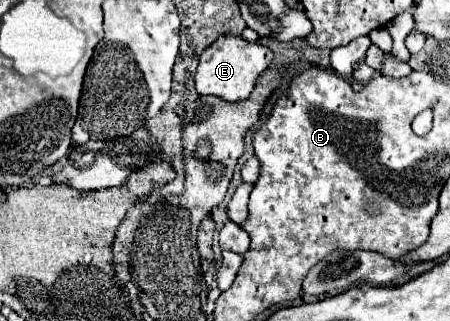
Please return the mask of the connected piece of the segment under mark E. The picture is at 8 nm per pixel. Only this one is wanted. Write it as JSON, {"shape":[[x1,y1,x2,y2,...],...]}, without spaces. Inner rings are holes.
{"shape":[[224,34,212,46,208,46,202,52,198,70,194,74,196,90,202,96,208,96,208,94,218,96,224,102,244,100,246,96,250,96,250,92,256,84,256,78,272,64,272,60,274,60,274,52,268,46,252,44,252,42,246,42,240,36]]}

